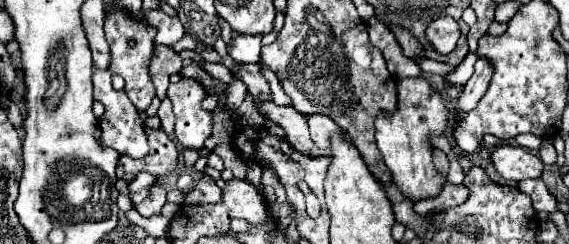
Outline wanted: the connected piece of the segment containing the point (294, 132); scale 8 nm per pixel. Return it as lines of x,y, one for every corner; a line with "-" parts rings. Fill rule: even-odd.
272,101
258,103
256,107
264,119
278,123
286,131
290,145
296,151
300,151
302,155
311,157
331,156
331,152
317,152
315,144
306,131
306,117
302,113
298,113
294,107
278,107

